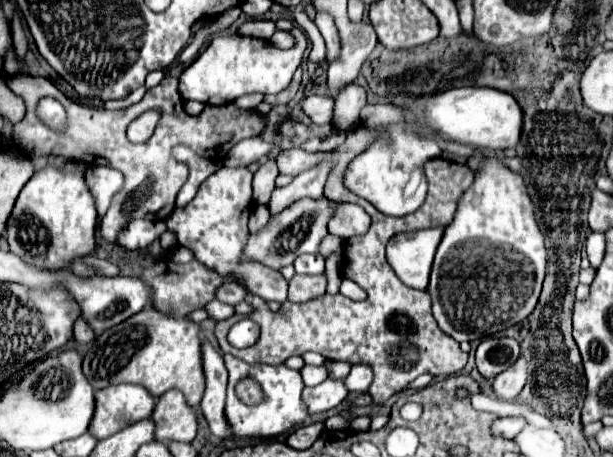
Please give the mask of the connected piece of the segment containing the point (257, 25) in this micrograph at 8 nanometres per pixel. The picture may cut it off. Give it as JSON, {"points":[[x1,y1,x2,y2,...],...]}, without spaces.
{"points":[[249,20,249,22,245,22,245,24,239,28,239,34,269,40,275,30,277,30,277,28,275,28,275,22,271,22,271,20]]}

